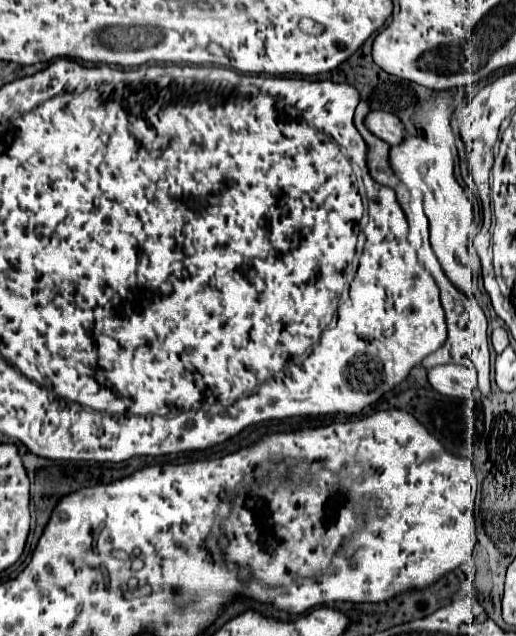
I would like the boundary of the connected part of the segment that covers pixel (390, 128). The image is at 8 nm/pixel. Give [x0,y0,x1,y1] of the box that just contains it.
[366,112,404,146]

